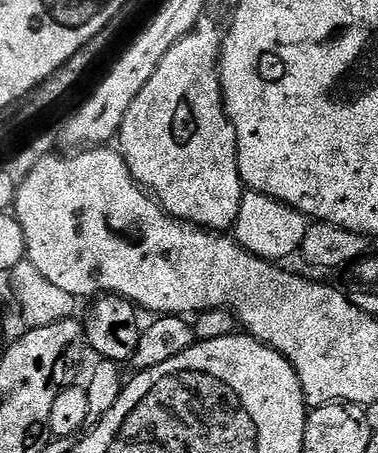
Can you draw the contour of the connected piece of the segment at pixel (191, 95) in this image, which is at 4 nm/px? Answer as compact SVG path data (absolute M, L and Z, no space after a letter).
M203 18L194 31L180 38L180 42L164 54L160 66L156 66L156 74L148 78L148 86L144 86L128 106L116 144L134 183L149 190L166 215L208 228L211 232L225 233L233 229L236 214L240 212L244 185L238 173L234 127L222 107L218 86L217 58L224 32L221 27L218 29L216 21L210 19Z

